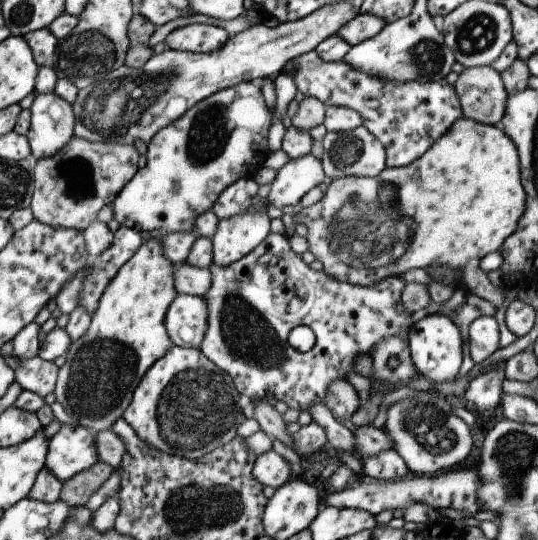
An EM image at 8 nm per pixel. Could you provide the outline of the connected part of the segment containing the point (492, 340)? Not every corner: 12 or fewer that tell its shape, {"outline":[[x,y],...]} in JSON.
{"outline":[[479,316],[468,328],[469,357],[487,359],[499,347],[493,316]]}

